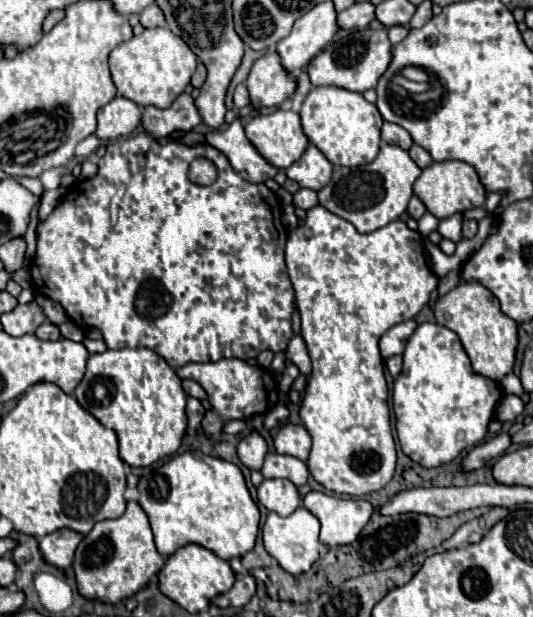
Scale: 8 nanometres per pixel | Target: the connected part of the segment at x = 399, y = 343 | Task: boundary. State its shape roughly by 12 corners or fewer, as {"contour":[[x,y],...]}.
{"contour":[[414,320],[394,324],[380,338],[382,358],[402,354]]}

